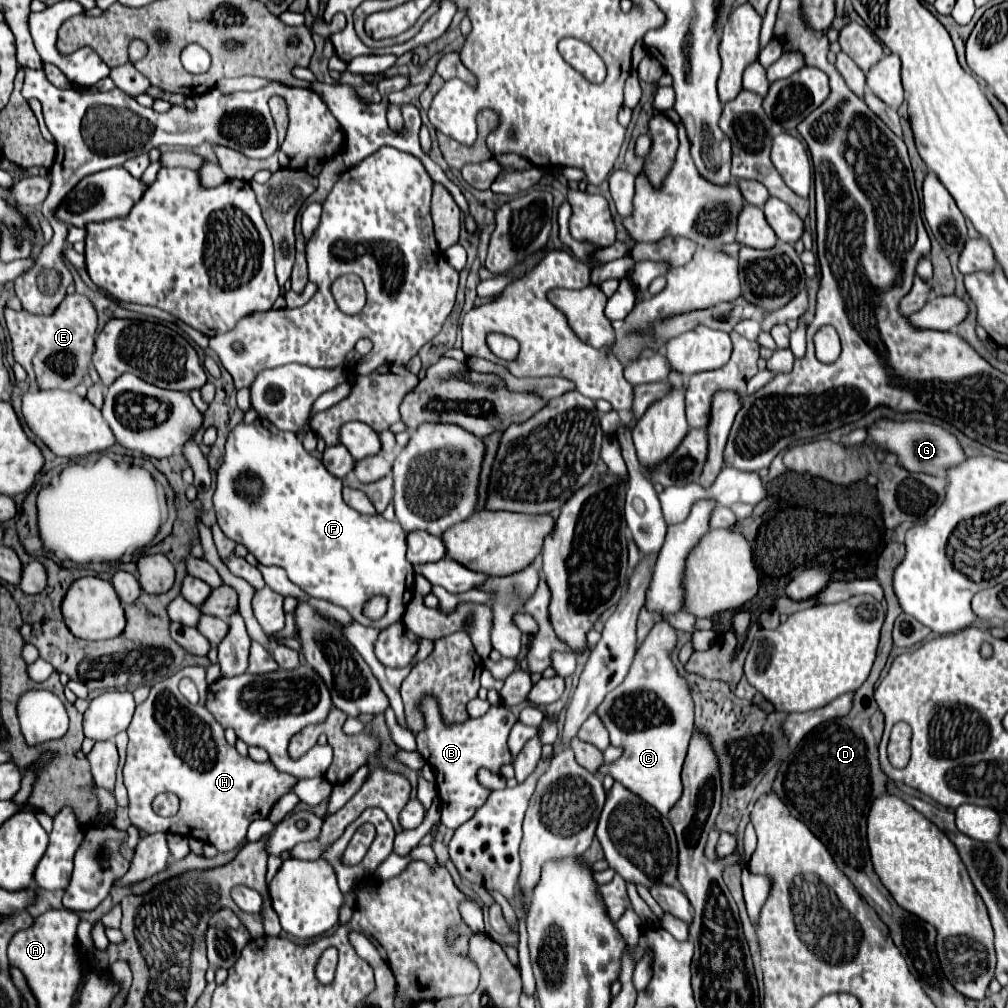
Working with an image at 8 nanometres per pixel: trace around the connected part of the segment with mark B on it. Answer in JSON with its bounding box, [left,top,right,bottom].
[417,699,517,829]

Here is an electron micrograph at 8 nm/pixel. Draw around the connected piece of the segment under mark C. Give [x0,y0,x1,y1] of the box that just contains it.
[597,623,695,815]

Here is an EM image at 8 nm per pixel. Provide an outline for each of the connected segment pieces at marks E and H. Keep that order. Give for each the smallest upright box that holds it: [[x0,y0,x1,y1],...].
[[5,295,97,389],[123,667,297,851]]

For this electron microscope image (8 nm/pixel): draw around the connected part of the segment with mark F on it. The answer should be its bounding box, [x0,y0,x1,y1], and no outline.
[213,419,415,629]

